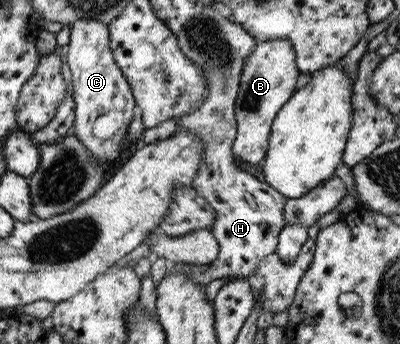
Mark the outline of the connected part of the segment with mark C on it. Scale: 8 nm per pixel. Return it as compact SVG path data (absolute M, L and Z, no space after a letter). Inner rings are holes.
M94 19L74 20L69 28L69 41L66 44L66 64L71 72L70 84L73 90L74 120L71 132L87 148L91 157L102 166L118 156L124 149L123 138L129 120L137 111L135 102L124 75L114 64L110 54L109 32L107 24ZM118 112L114 118L114 134L108 138L92 136L94 120L102 114Z

